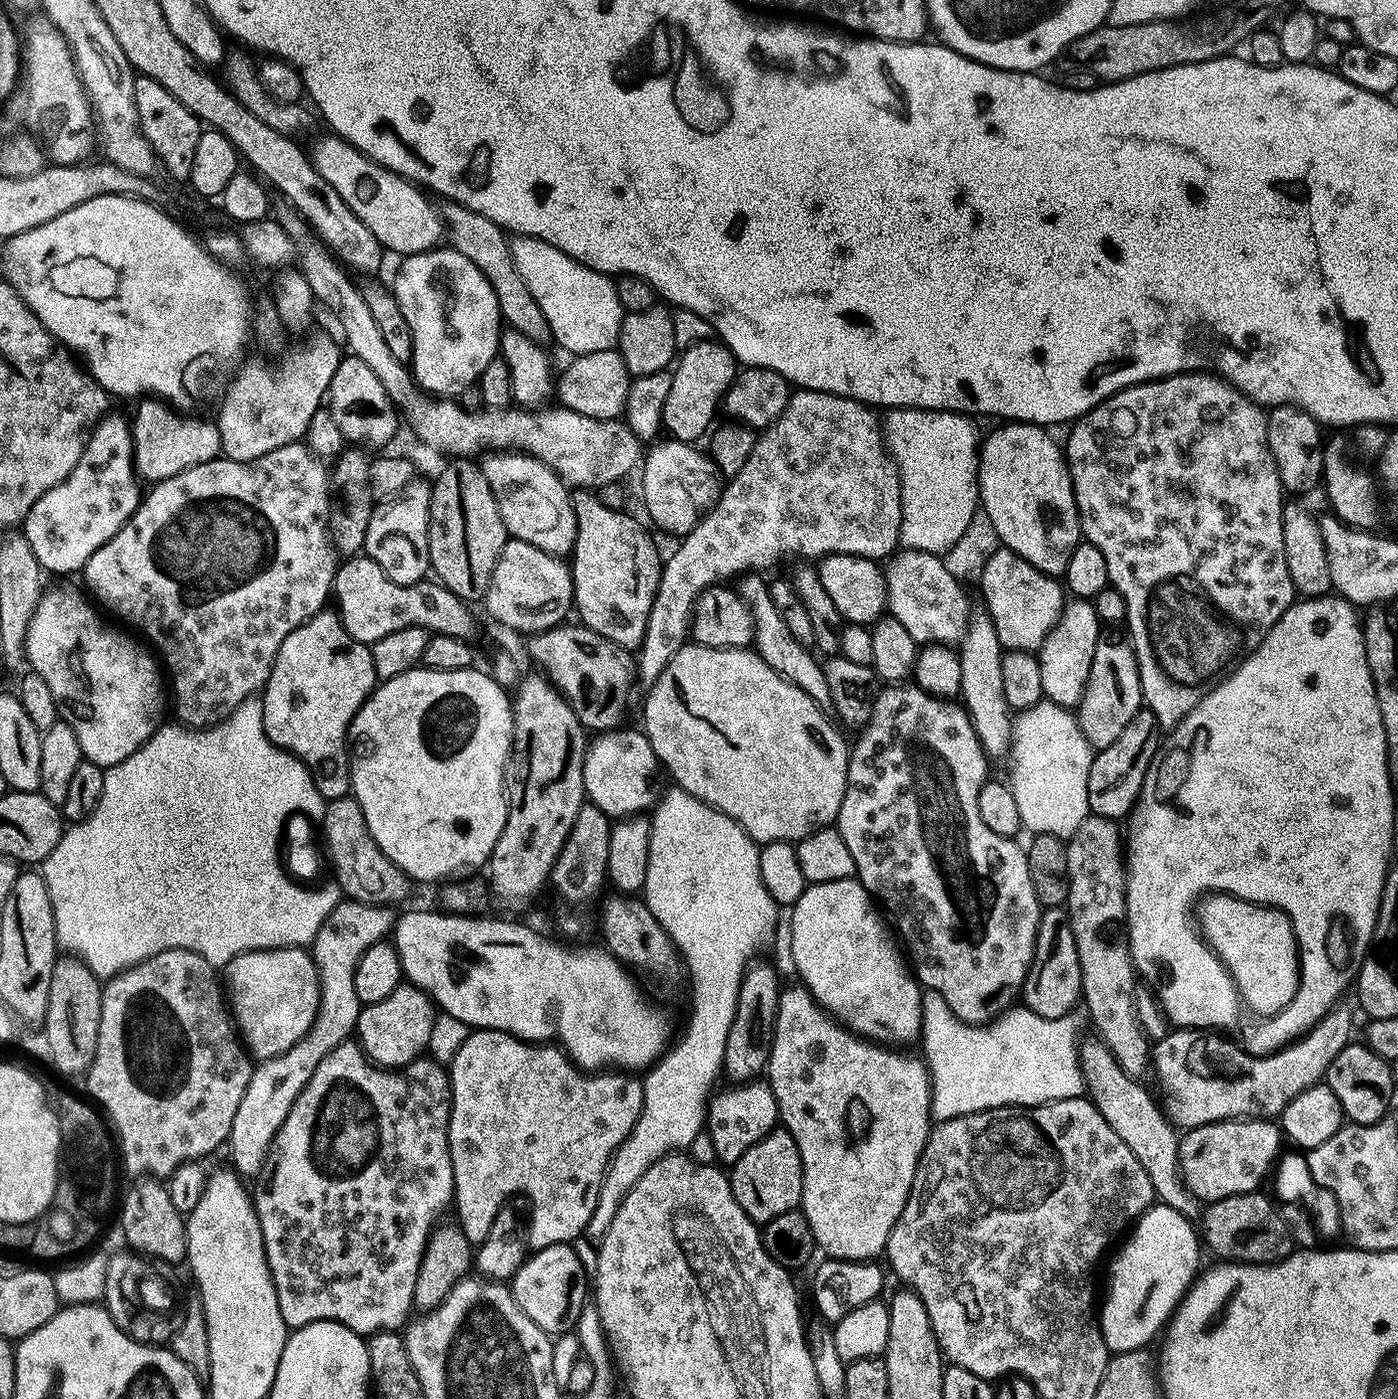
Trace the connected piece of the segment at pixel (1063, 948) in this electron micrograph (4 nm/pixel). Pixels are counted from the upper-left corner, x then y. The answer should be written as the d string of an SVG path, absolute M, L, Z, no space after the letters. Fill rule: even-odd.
M1063 907L1045 908L1036 931L1035 954L1027 978L1020 991L1023 1005L1042 1018L1060 1019L1081 1003L1082 970L1078 964L1078 946L1074 946L1074 930Z

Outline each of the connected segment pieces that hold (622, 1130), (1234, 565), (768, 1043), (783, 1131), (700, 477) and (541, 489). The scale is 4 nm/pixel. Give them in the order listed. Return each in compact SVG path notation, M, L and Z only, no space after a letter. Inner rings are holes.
M493 1028L471 1031L451 1060L448 1073L452 1094L448 1149L454 1166L454 1212L456 1208L456 1222L467 1240L478 1246L490 1232L502 1205L522 1195L530 1203L526 1242L531 1249L579 1239L593 1216L611 1156L641 1116L643 1081L618 1070L585 1072L557 1045L522 1041Z
M1204 374L1166 376L1162 380L1149 380L1147 384L1136 384L1133 388L1115 392L1111 398L1103 400L1097 408L1091 408L1071 425L1072 433L1066 443L1068 473L1072 475L1072 489L1076 495L1083 539L1102 550L1106 558L1109 585L1116 588L1126 602L1126 636L1136 652L1140 695L1147 711L1156 715L1157 725L1164 727L1165 724L1168 730L1175 728L1190 710L1194 710L1217 677L1227 673L1241 657L1264 641L1264 635L1276 625L1278 618L1282 618L1284 611L1298 596L1288 573L1284 549L1286 489L1280 482L1274 454L1268 449L1268 417L1265 409L1252 403L1244 393L1232 387L1227 380L1220 379L1219 375L1200 375Z
M749 963L739 984L738 1006L735 1008L734 1022L731 1023L729 1037L726 1040L726 1054L723 1056L723 1071L733 1079L733 1083L747 1083L757 1079L767 1069L769 1052L772 1049L773 1028L776 1025L777 1006L780 1005L781 984L778 974L770 964Z
M777 1126L770 1134L766 1134L766 1138L750 1146L750 1150L746 1150L736 1164L731 1165L732 1193L748 1217L758 1226L763 1226L780 1214L800 1208L803 1173L802 1158L794 1138L787 1128Z
M664 438L661 444L653 443L652 449L647 449L642 460L642 472L644 468L644 508L648 516L664 532L673 532L676 538L683 538L696 524L715 506L722 489L722 476L716 467L712 457L696 449L692 442Z
M496 454L488 459L492 458L493 460L483 461L482 467L492 487L496 505L504 519L504 525L508 527L509 537L522 542L530 542L534 546L546 550L552 556L567 557L571 553L572 547L576 545L576 511L572 508L572 500L570 495L568 496L567 490L569 491L569 489L566 487L565 481L543 460L537 460L531 454Z

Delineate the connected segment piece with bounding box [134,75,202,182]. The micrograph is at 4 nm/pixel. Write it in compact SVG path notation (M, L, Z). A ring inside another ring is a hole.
M137 75L134 82L134 103L137 106L141 133L152 147L163 170L165 168L176 180L187 181L190 166L194 162L194 149L198 146L202 131L202 121L193 112L186 110L186 106L182 106L182 102L178 102L178 98L174 98L174 94L166 90L166 86L149 76Z

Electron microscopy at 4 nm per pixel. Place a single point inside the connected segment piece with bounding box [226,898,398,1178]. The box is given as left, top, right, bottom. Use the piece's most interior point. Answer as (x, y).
(352, 927)

